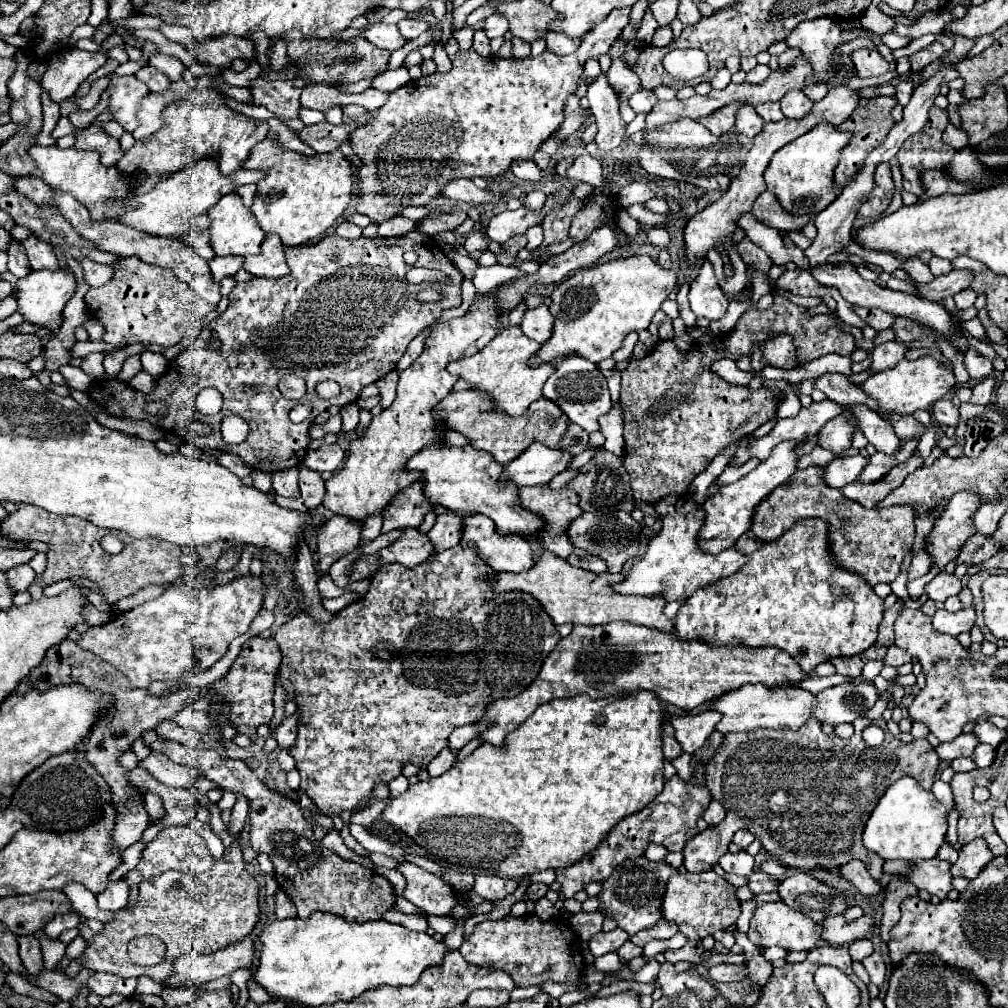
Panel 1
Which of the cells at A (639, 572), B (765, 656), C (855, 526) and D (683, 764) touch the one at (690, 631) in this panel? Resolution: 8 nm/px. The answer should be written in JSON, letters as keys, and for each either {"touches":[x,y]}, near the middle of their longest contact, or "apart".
{"A":{"touches":[718,579]},"B":{"touches":[756,647]},"C":{"touches":[830,546]},"D":"apart"}

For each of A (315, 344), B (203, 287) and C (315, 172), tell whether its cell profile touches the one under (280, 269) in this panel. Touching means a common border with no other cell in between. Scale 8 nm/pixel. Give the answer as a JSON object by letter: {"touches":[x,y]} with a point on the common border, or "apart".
{"A":{"touches":[282,275]},"B":"apart","C":{"touches":[278,236]}}

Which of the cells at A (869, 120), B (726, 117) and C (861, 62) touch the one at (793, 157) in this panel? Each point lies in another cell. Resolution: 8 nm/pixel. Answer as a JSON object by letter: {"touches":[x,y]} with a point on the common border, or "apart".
{"A":{"touches":[840,154]},"B":"apart","C":"apart"}

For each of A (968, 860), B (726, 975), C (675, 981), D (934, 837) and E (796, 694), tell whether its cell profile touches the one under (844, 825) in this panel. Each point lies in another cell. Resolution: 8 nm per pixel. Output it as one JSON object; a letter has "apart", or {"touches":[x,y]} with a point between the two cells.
{"A":"apart","B":"apart","C":"apart","D":{"touches":[877,803]},"E":{"touches":[777,727]}}

